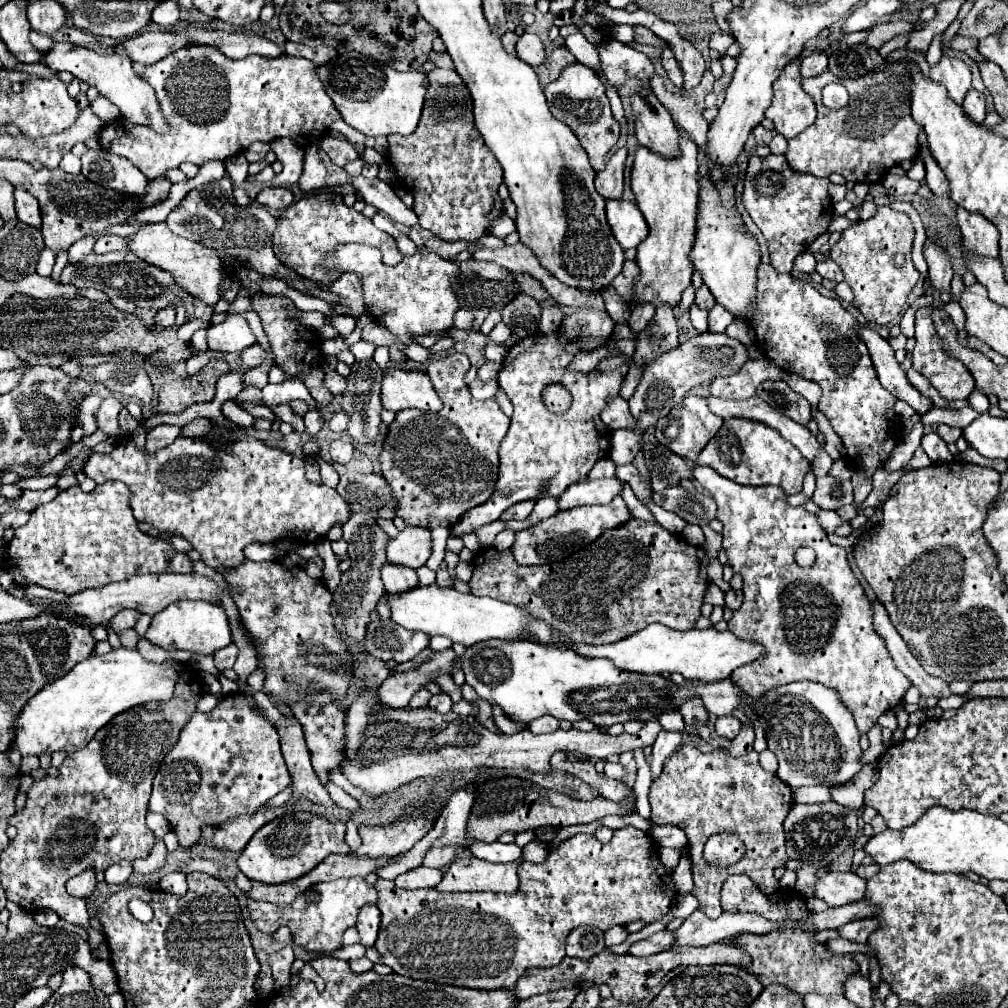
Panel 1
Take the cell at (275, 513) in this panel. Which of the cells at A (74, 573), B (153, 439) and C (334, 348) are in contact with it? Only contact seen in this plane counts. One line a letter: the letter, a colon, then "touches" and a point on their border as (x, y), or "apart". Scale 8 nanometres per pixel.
A: touches (128, 498)
B: touches (160, 448)
C: apart

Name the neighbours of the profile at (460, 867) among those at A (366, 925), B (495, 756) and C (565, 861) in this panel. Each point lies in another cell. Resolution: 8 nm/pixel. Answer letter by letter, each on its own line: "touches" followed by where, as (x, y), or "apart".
A: apart
B: apart
C: touches (485, 891)

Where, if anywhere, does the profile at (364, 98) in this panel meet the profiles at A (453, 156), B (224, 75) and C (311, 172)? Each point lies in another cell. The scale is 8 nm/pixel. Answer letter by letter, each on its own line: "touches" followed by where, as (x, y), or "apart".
A: touches (420, 114)
B: touches (326, 92)
C: apart

